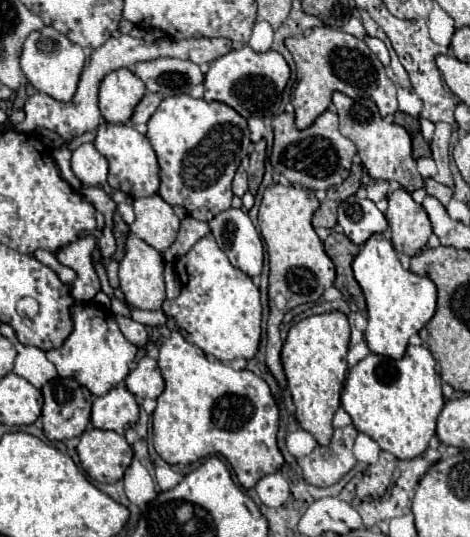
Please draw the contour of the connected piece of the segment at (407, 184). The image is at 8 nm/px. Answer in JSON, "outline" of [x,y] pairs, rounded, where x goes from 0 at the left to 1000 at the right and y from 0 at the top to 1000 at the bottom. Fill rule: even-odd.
{"outline":[[[711,171],[706,190],[723,216],[723,242],[728,250],[736,250],[736,257],[745,257],[757,268],[762,291],[770,294],[770,309],[779,313],[787,331],[813,331],[826,339],[843,335],[868,358],[881,358],[885,350],[898,346],[898,328],[889,324],[885,298],[877,294],[877,261],[855,235],[826,231],[809,216],[791,186],[779,186],[779,182],[753,186],[728,171]]]}

